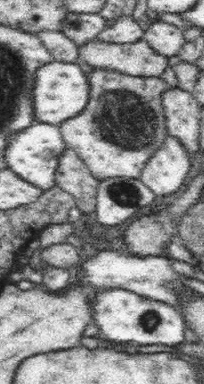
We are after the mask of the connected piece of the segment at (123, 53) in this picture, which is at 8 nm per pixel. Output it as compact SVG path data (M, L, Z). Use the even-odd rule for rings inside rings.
M144 38L133 44L105 44L94 39L78 52L79 63L87 69L111 68L131 76L161 76L169 58L154 50Z

